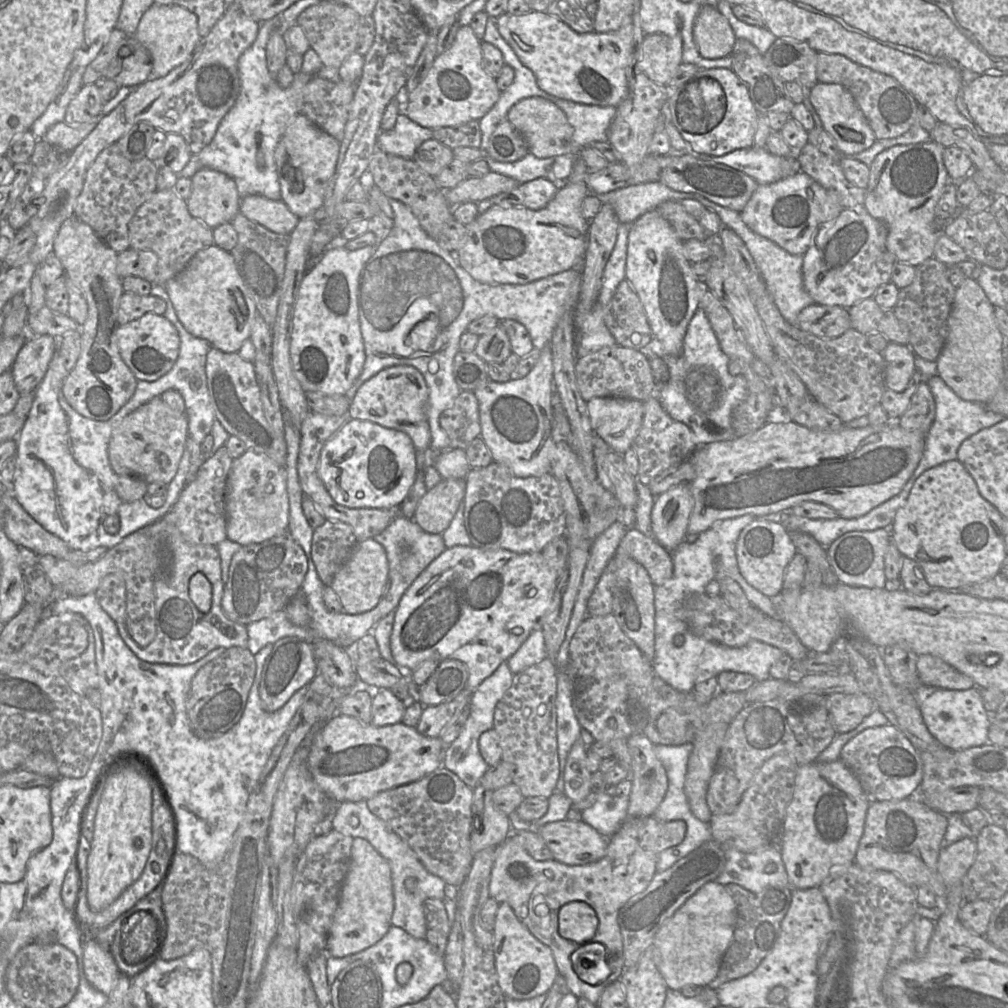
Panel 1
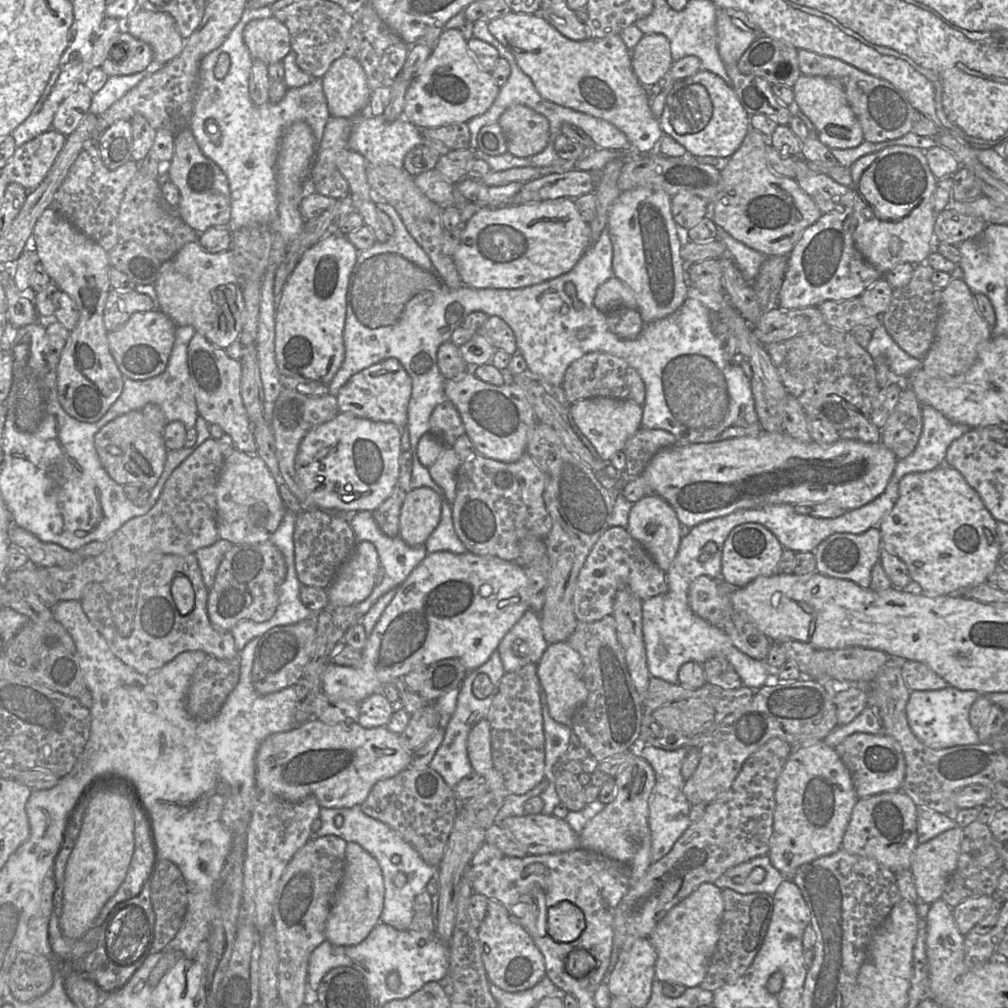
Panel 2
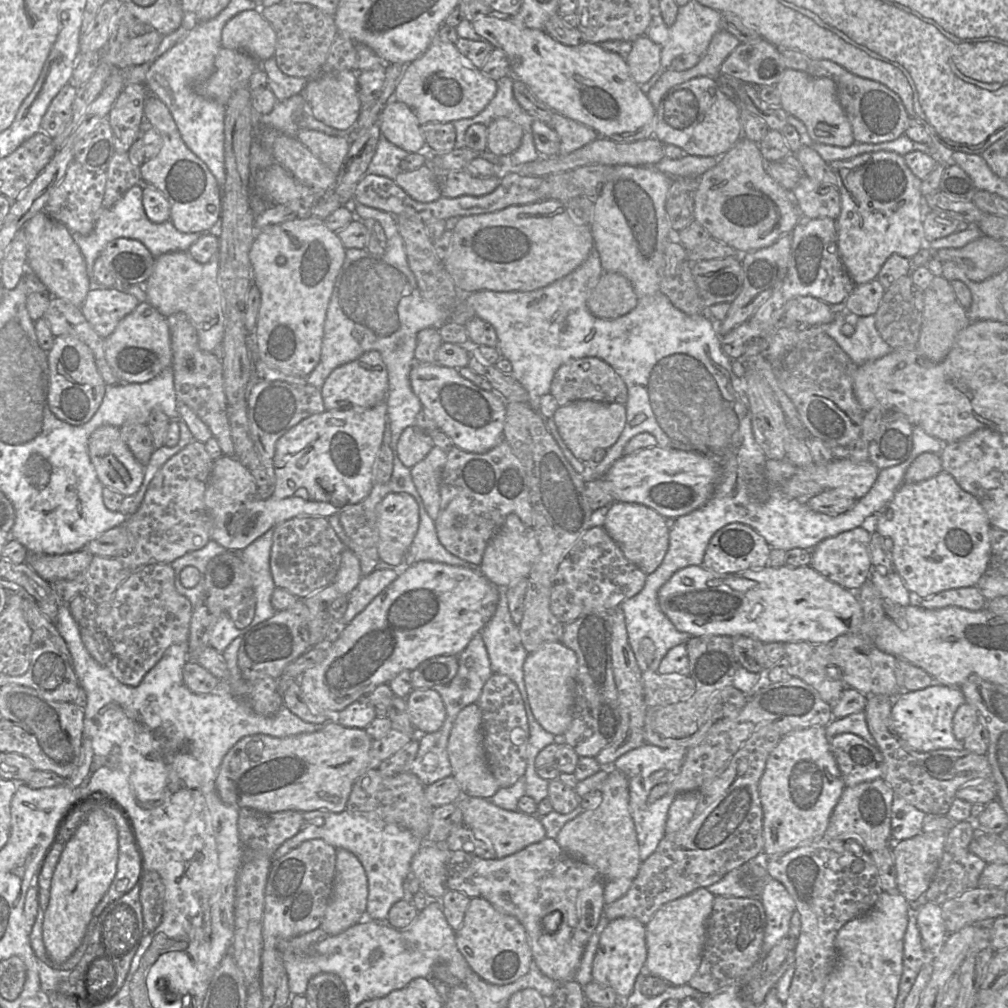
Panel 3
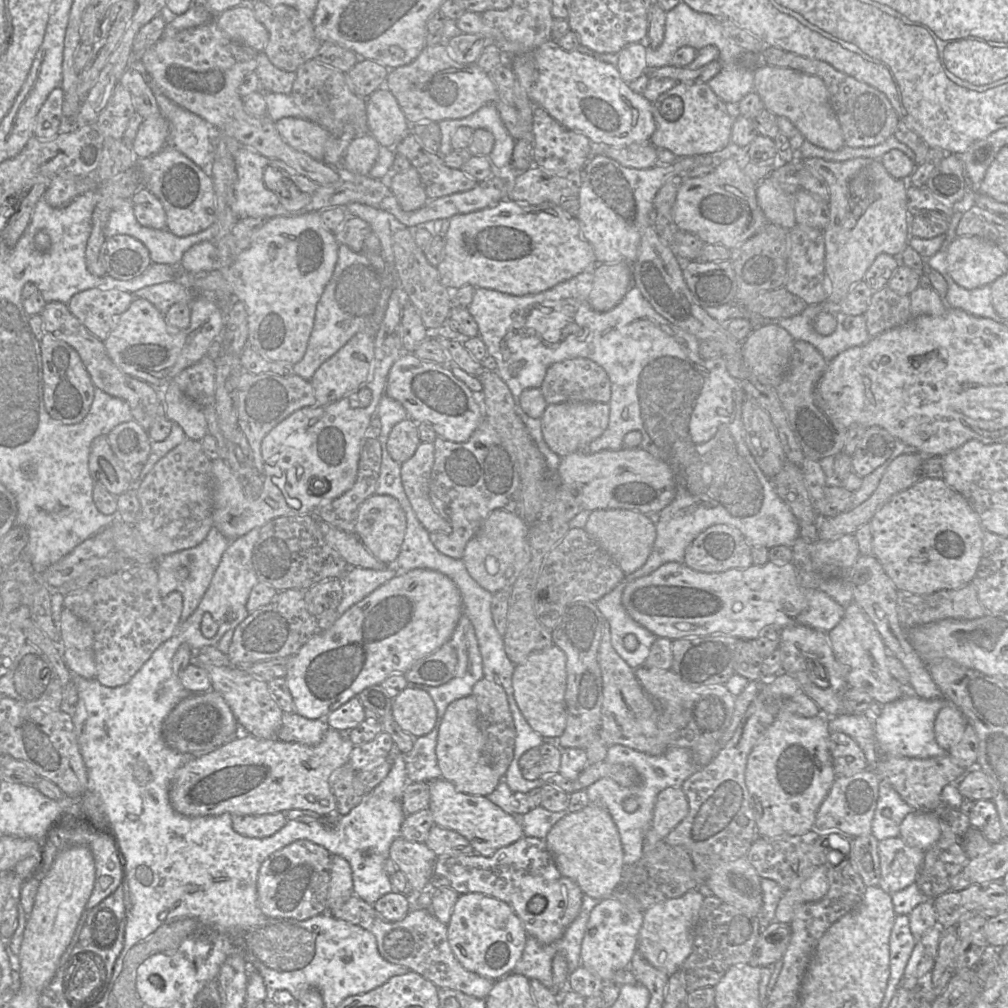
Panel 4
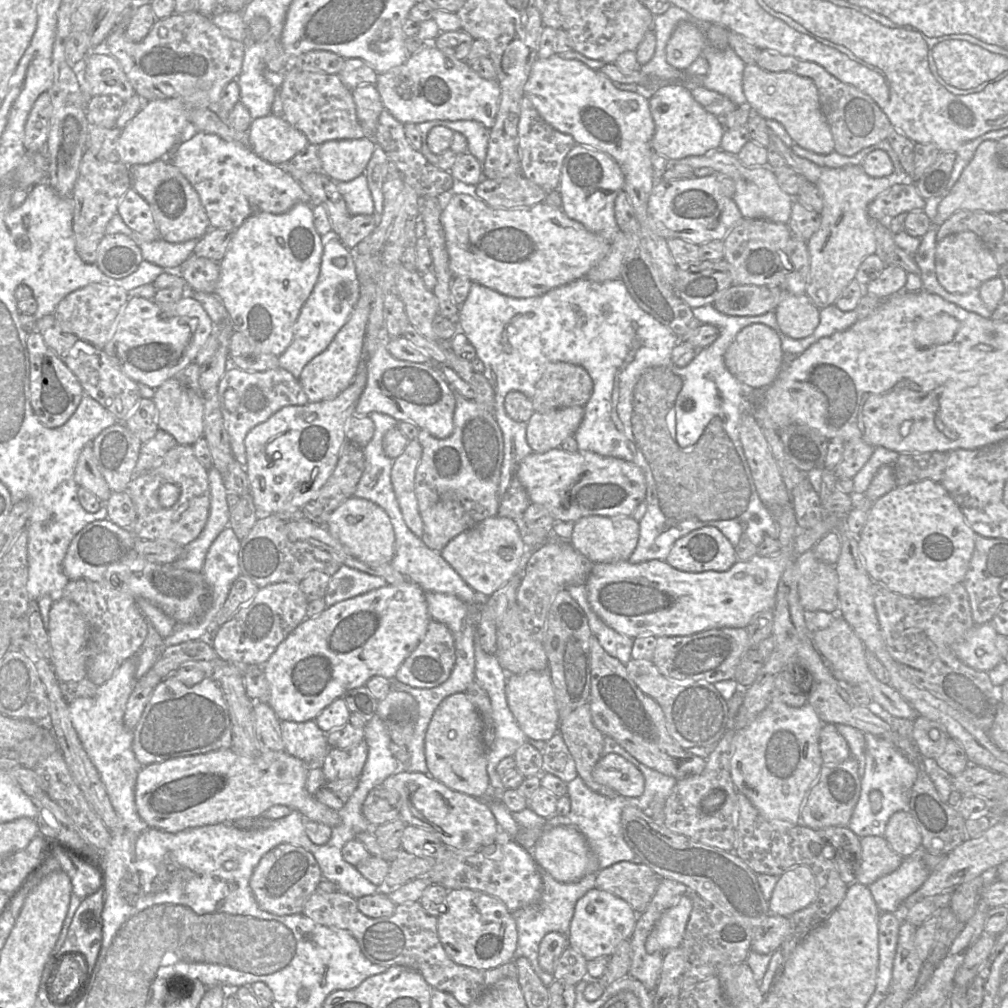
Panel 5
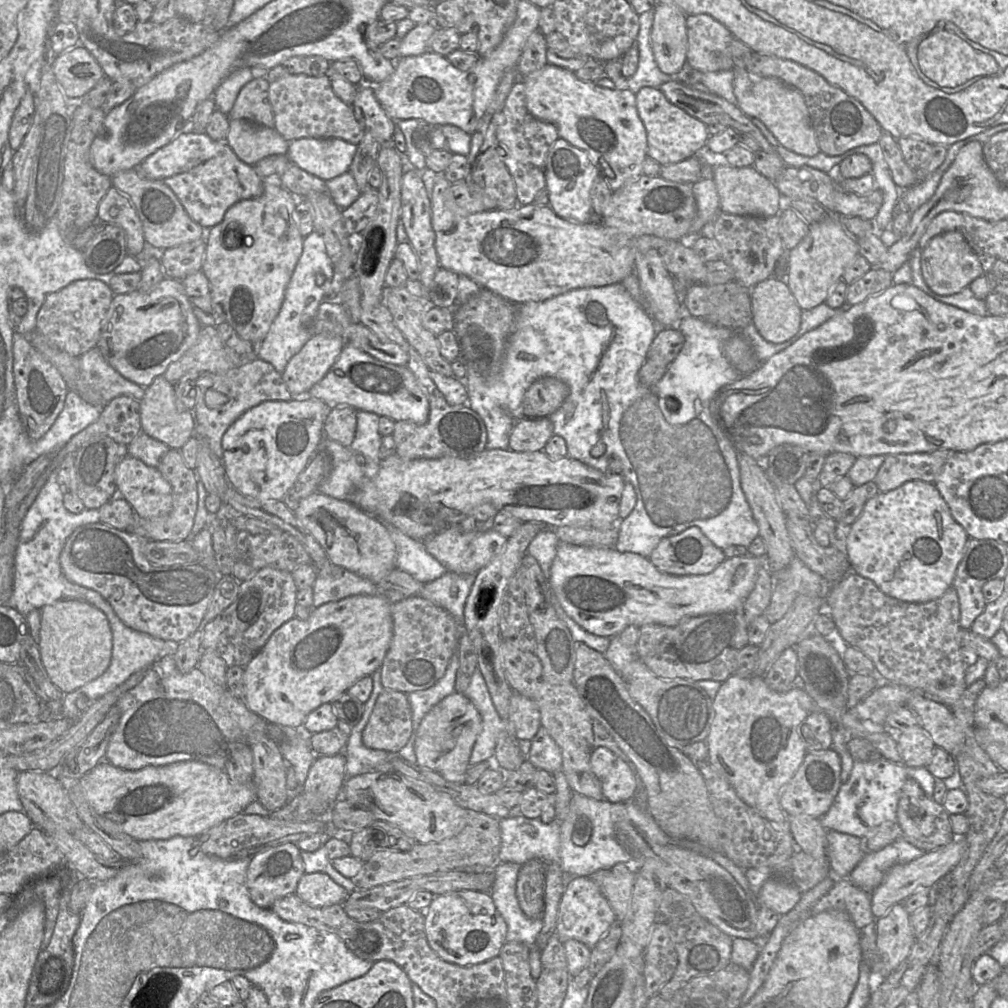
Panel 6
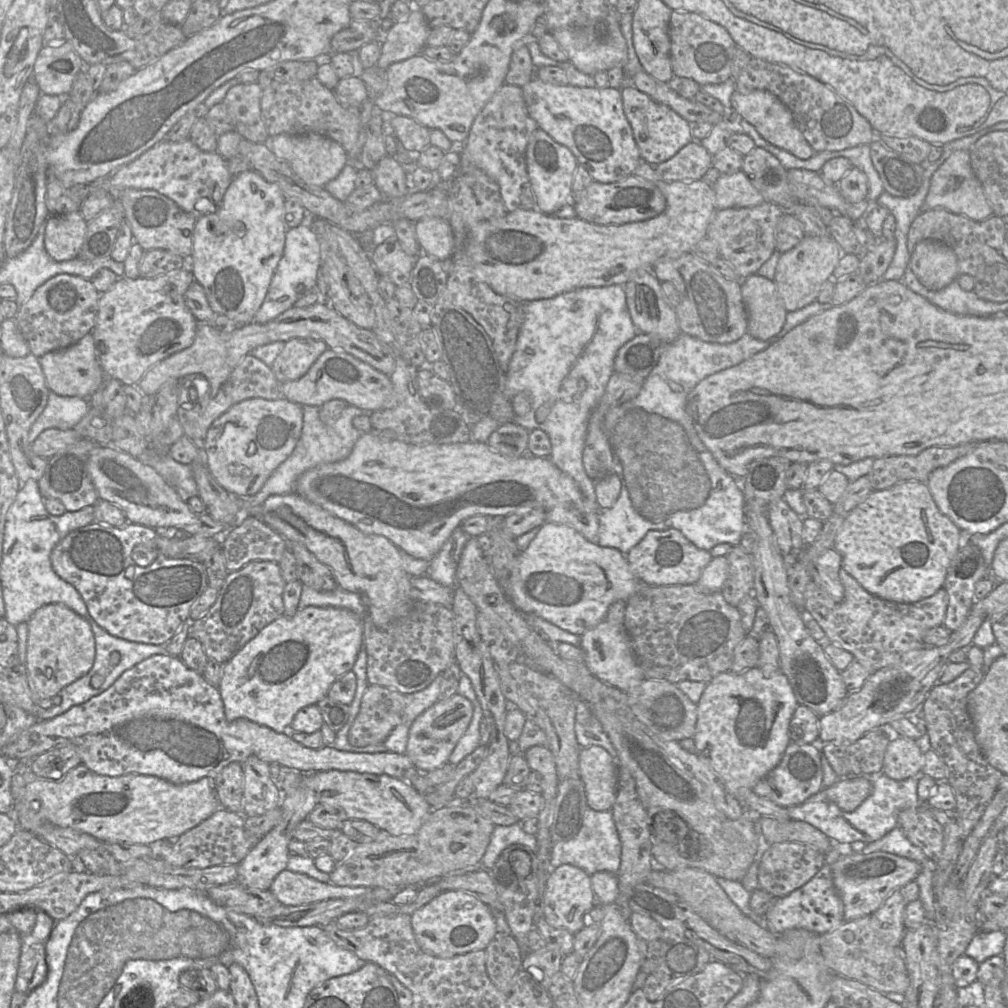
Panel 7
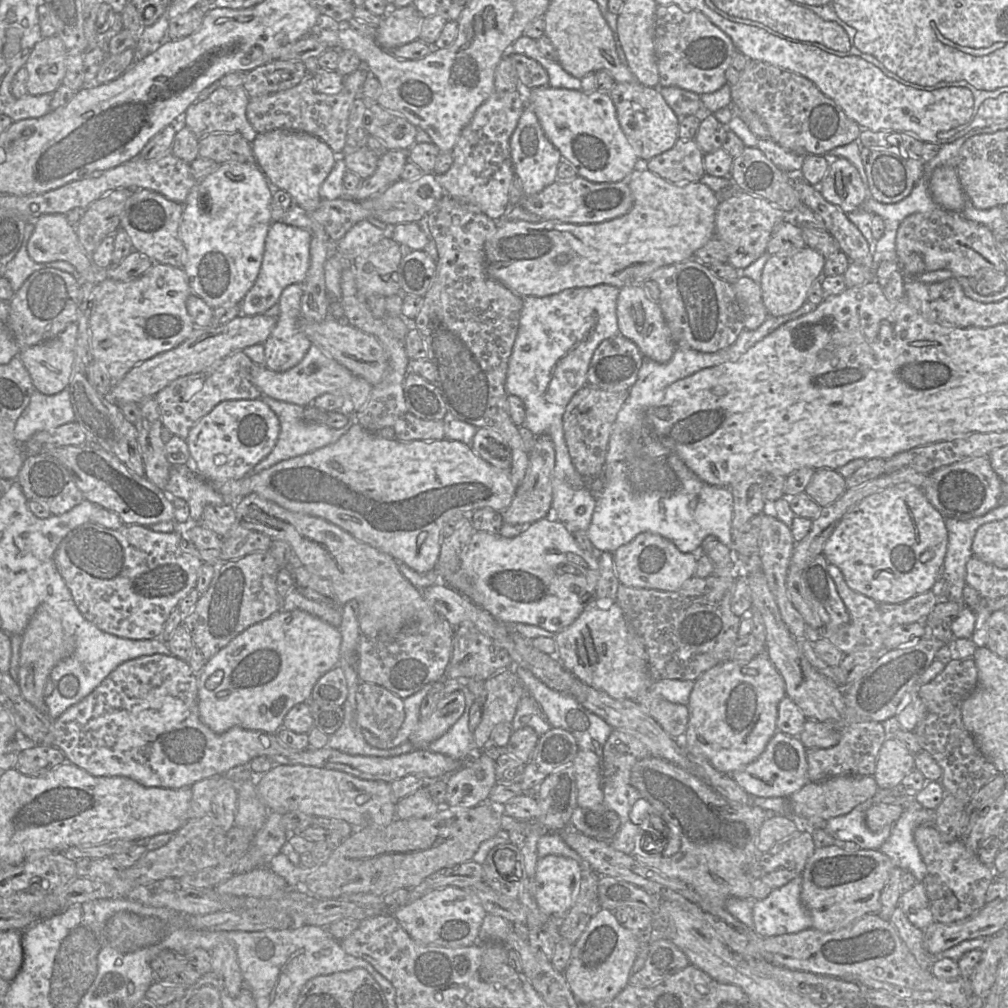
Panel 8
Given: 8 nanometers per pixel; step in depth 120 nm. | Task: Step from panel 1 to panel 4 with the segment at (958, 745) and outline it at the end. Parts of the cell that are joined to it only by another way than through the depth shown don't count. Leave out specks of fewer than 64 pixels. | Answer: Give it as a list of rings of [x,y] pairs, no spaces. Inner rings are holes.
[[[905,692],[903,696],[895,701],[884,704],[882,712],[873,718],[873,728],[878,747],[878,760],[881,755],[893,755],[908,758],[930,758],[935,756],[946,756],[947,751],[941,748],[935,739],[934,722],[938,712],[947,704],[945,697],[924,699],[911,692]]]

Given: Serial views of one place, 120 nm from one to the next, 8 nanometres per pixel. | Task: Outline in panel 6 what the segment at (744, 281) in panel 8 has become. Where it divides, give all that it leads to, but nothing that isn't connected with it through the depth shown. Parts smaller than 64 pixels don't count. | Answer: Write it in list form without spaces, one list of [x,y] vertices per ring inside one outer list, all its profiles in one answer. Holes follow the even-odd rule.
[[[770,277],[750,290],[751,323],[760,336],[782,343],[799,331],[802,309],[784,281]]]

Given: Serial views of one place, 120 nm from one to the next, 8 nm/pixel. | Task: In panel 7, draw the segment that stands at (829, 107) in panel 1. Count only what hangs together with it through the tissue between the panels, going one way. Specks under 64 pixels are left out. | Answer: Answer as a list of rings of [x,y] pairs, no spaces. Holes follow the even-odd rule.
[[[764,90],[738,91],[731,97],[731,111],[736,118],[743,118],[770,144],[800,159],[809,159],[815,151],[797,127],[790,110],[771,92]]]

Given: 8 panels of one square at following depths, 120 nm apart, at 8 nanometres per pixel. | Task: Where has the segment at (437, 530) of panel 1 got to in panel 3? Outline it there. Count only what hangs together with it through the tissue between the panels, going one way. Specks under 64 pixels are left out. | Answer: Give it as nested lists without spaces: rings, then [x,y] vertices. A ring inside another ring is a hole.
[[[389,493],[378,505],[378,555],[381,567],[402,568],[419,527],[419,506],[407,493]]]

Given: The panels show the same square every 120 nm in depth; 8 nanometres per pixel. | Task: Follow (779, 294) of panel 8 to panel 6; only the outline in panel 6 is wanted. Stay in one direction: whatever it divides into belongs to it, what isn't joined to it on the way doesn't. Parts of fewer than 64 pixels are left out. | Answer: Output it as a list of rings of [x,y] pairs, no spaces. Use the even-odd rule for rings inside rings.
[[[826,213],[823,220],[811,225],[803,240],[787,252],[785,283],[802,310],[824,303],[831,289],[842,279],[847,266],[859,255],[857,241],[844,229],[839,216]]]

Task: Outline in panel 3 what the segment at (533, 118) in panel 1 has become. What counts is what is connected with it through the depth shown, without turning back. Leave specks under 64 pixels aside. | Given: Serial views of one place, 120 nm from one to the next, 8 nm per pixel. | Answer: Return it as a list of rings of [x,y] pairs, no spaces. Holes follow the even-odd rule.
[[[498,118],[487,126],[487,151],[509,156],[521,145],[522,127],[508,118]]]

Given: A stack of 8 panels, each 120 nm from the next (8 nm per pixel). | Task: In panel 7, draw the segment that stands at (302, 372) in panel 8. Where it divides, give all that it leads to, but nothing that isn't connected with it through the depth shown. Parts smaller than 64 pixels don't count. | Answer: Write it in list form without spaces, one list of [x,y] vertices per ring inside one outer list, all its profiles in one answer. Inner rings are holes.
[[[327,349],[301,378],[280,384],[283,397],[301,406],[318,406],[332,399],[344,400],[364,412],[388,409],[396,405],[389,375],[340,350]]]

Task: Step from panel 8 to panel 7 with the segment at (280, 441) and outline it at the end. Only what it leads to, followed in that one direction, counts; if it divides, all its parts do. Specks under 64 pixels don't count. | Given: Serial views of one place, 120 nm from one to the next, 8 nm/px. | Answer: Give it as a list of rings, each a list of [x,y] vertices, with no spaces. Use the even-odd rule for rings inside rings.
[[[302,406],[303,426],[301,436],[291,453],[291,455],[282,462],[270,475],[261,490],[254,496],[241,497],[250,501],[253,505],[262,505],[271,495],[286,495],[294,493],[297,479],[307,470],[321,464],[329,464],[344,460],[347,458],[361,432],[352,424],[356,416],[366,412],[355,406],[346,406],[340,417],[331,425],[322,422],[318,406]]]

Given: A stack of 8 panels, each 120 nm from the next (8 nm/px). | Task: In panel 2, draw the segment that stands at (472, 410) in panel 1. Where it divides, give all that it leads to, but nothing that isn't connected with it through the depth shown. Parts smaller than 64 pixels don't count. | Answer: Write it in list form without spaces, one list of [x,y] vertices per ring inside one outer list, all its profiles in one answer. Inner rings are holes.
[[[448,399],[434,408],[429,426],[429,434],[435,436],[447,447],[452,447],[456,440],[465,434],[459,412]]]

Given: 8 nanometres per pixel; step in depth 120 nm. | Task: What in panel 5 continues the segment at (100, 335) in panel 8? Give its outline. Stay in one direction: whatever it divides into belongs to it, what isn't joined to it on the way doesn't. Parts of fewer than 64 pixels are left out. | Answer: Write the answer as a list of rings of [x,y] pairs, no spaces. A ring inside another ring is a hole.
[[[130,296],[112,325],[112,332],[102,348],[113,364],[125,375],[152,389],[174,378],[194,360],[215,331],[202,305],[190,296],[175,304],[175,314],[164,317],[154,300]]]

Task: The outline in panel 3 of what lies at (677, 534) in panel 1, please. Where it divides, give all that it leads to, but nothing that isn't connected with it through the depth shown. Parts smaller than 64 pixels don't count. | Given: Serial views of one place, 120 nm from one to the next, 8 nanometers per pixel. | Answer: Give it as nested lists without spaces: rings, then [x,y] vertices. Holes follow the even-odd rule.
[[[613,502],[605,516],[603,528],[620,546],[625,557],[648,575],[660,566],[667,553],[671,521],[642,504]]]

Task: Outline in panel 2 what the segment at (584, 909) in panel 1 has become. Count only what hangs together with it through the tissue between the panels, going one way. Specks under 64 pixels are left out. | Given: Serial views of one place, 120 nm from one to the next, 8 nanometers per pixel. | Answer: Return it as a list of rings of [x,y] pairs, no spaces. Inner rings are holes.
[[[562,901],[548,909],[547,933],[557,942],[576,940],[586,926],[583,911],[569,901]]]

